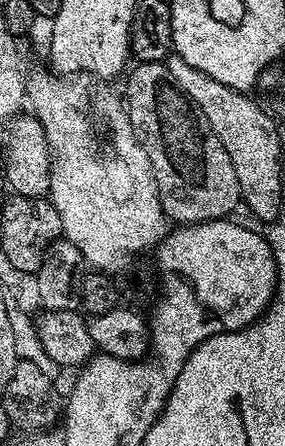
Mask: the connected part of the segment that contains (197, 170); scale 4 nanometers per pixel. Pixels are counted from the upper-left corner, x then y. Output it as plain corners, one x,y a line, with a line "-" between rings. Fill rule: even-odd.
144,61
134,67
126,74
125,108
151,164
155,187
168,218
179,225
230,218
234,214
231,212
240,208
241,198
237,171
233,171
221,139
213,135
207,120
171,80
164,62

